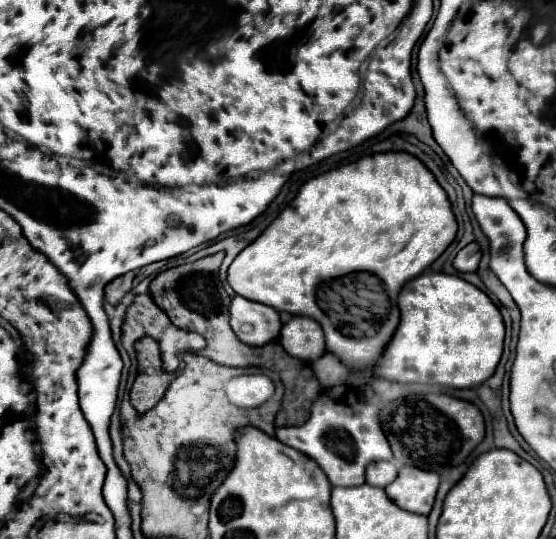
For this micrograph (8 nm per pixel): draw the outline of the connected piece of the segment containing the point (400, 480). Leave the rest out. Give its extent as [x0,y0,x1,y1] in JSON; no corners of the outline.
[386,467,438,515]

